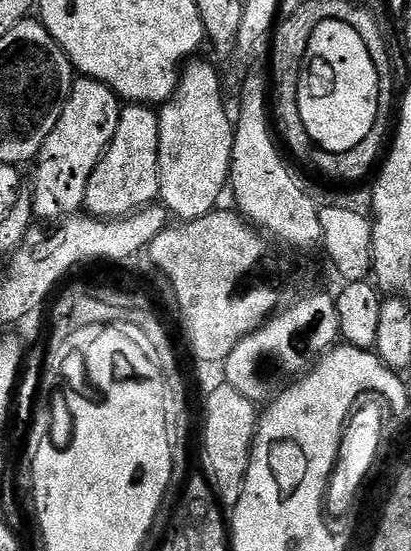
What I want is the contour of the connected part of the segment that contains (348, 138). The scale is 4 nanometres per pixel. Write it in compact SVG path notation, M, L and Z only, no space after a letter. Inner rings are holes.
M340 20L319 23L307 47L298 87L306 138L328 153L346 153L359 147L377 126L377 115L382 112L379 89L380 77L360 32Z

